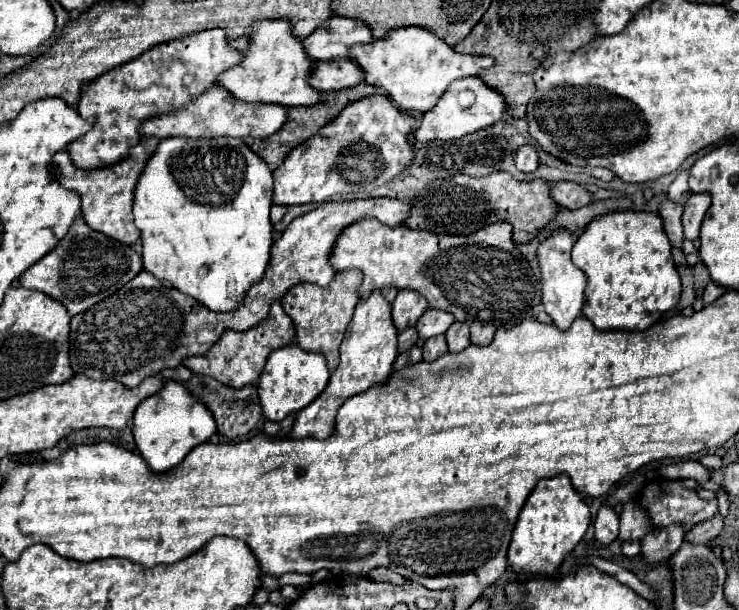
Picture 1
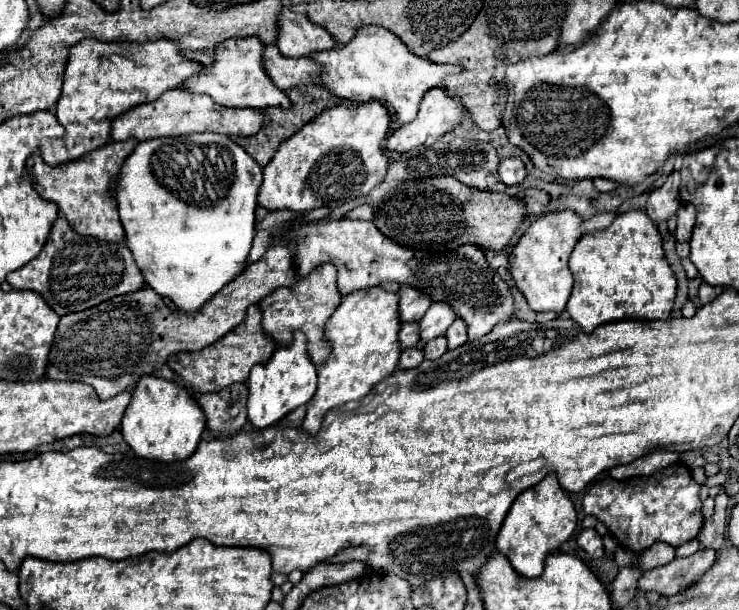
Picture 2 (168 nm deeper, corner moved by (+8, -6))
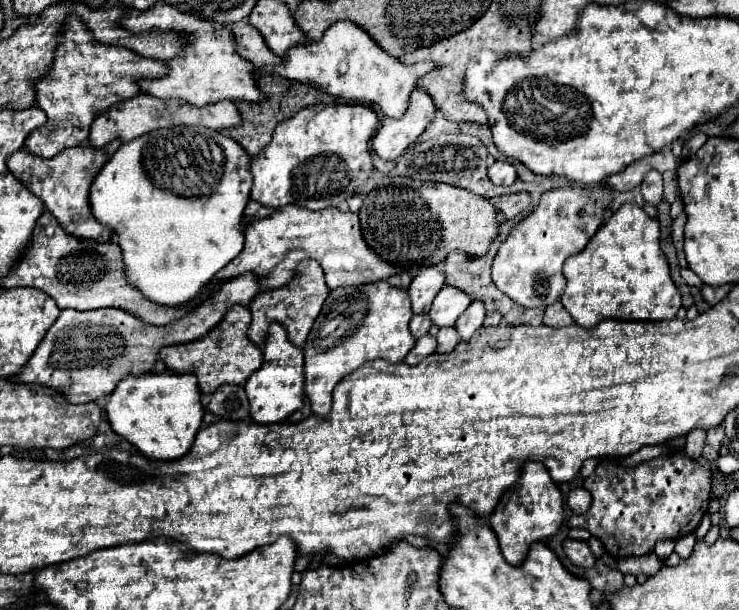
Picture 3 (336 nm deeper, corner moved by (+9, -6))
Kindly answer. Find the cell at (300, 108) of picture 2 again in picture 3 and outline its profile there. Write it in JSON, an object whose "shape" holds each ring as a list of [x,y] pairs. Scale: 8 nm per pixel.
{"shape":[[[260,75],[258,77],[258,85],[260,89],[266,93],[266,101],[262,103],[246,103],[246,101],[240,101],[236,103],[236,107],[240,109],[242,117],[244,117],[244,123],[240,127],[234,127],[234,129],[224,129],[222,133],[236,139],[250,157],[256,157],[260,151],[262,151],[262,145],[268,145],[270,139],[272,139],[272,133],[274,129],[286,121],[288,117],[294,117],[302,107],[308,107],[310,105],[310,87],[308,85],[302,85],[298,81],[290,81],[290,79],[284,79],[284,77],[276,77],[276,75]]]}

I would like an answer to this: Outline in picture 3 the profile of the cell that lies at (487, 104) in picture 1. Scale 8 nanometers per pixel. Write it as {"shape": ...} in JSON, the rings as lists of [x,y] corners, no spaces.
{"shape":[[[416,89],[410,95],[408,111],[402,119],[384,119],[380,129],[372,139],[372,149],[376,149],[378,157],[384,161],[394,161],[400,157],[432,123],[436,113],[436,105],[432,97],[424,89]]]}

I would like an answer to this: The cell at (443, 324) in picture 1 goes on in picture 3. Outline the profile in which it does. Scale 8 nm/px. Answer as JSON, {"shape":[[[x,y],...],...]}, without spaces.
{"shape":[[[444,285],[442,291],[436,295],[428,315],[436,327],[452,327],[470,303],[472,303],[470,295],[456,287]]]}

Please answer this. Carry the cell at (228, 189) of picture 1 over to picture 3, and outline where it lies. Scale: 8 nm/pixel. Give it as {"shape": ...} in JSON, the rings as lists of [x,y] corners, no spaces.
{"shape":[[[168,127],[168,129],[158,129],[158,131],[148,133],[148,135],[142,135],[142,137],[134,139],[134,141],[130,141],[130,143],[124,143],[108,159],[108,163],[100,169],[98,177],[94,179],[94,183],[90,187],[90,207],[92,207],[94,217],[116,233],[118,245],[120,245],[122,255],[124,255],[128,281],[132,285],[136,285],[150,301],[154,301],[158,305],[172,307],[172,305],[184,305],[184,303],[192,301],[198,293],[202,293],[202,289],[212,281],[212,277],[220,269],[224,269],[234,257],[240,255],[240,251],[244,247],[242,219],[244,219],[244,209],[246,209],[246,205],[250,201],[250,189],[252,189],[250,155],[234,139],[222,135],[220,131],[206,129],[206,127]]]}

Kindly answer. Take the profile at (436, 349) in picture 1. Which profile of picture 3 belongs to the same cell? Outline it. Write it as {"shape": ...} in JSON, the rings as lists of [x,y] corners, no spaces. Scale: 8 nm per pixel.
{"shape":[[[444,327],[438,331],[438,347],[436,347],[436,353],[450,353],[458,343],[460,343],[460,337],[456,333],[454,327]]]}

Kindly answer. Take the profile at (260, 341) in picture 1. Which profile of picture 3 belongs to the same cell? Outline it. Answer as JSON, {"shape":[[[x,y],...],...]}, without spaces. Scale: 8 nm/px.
{"shape":[[[236,305],[236,307],[228,309],[226,317],[212,333],[208,333],[206,337],[192,341],[192,343],[164,347],[160,351],[160,359],[174,373],[196,375],[198,387],[202,393],[214,393],[214,389],[218,389],[218,385],[224,385],[224,383],[234,383],[234,385],[244,383],[250,377],[250,373],[260,369],[260,365],[264,363],[262,349],[258,345],[254,345],[246,335],[250,321],[252,321],[250,309],[244,305]]]}

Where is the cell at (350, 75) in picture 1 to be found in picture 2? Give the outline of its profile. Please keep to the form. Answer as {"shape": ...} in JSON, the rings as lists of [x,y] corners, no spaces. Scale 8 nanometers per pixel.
{"shape":[[[267,45],[263,49],[263,67],[269,75],[269,79],[281,89],[289,89],[289,87],[295,87],[295,85],[307,85],[307,83],[319,83],[319,73],[321,73],[321,67],[309,59],[309,57],[303,57],[303,59],[287,59],[279,53],[277,45]]]}

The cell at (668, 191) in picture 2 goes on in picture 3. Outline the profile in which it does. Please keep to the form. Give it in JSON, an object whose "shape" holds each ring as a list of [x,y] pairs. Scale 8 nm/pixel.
{"shape":[[[650,171],[642,181],[642,195],[644,201],[650,205],[658,205],[662,201],[662,175],[658,171]]]}

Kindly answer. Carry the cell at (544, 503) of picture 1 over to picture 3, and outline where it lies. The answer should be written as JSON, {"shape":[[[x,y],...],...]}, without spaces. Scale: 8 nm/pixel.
{"shape":[[[530,463],[522,469],[522,477],[516,485],[512,485],[502,503],[498,503],[496,511],[488,519],[488,525],[494,529],[504,559],[510,565],[522,565],[530,545],[536,541],[546,541],[548,537],[556,535],[564,521],[564,497],[558,485],[552,481],[548,469],[542,463]]]}

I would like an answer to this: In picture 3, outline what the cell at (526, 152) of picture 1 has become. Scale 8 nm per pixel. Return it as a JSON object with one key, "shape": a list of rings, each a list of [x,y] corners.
{"shape":[[[494,161],[494,165],[488,167],[488,177],[494,185],[512,185],[518,179],[518,173],[516,173],[512,163]]]}

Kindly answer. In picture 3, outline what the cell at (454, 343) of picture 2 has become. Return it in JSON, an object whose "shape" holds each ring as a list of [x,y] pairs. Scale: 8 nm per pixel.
{"shape":[[[472,301],[470,307],[458,317],[454,329],[458,331],[460,339],[462,341],[468,341],[480,327],[482,327],[482,321],[486,317],[486,309],[484,309],[484,303],[482,301]]]}

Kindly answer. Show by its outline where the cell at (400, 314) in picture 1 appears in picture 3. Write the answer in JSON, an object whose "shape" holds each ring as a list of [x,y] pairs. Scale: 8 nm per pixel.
{"shape":[[[424,267],[420,273],[412,279],[408,287],[408,295],[412,301],[412,313],[414,315],[426,315],[430,311],[430,305],[438,291],[446,285],[446,277],[438,267]]]}

